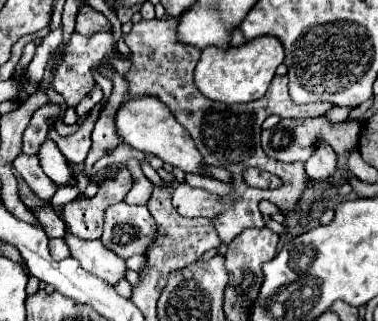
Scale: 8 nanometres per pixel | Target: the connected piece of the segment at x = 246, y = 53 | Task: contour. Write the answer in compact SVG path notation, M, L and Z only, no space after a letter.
M257 37L241 47L229 47L227 51L207 47L201 51L201 59L195 67L195 85L211 101L219 103L249 103L265 95L275 69L283 63L283 45L277 37Z

